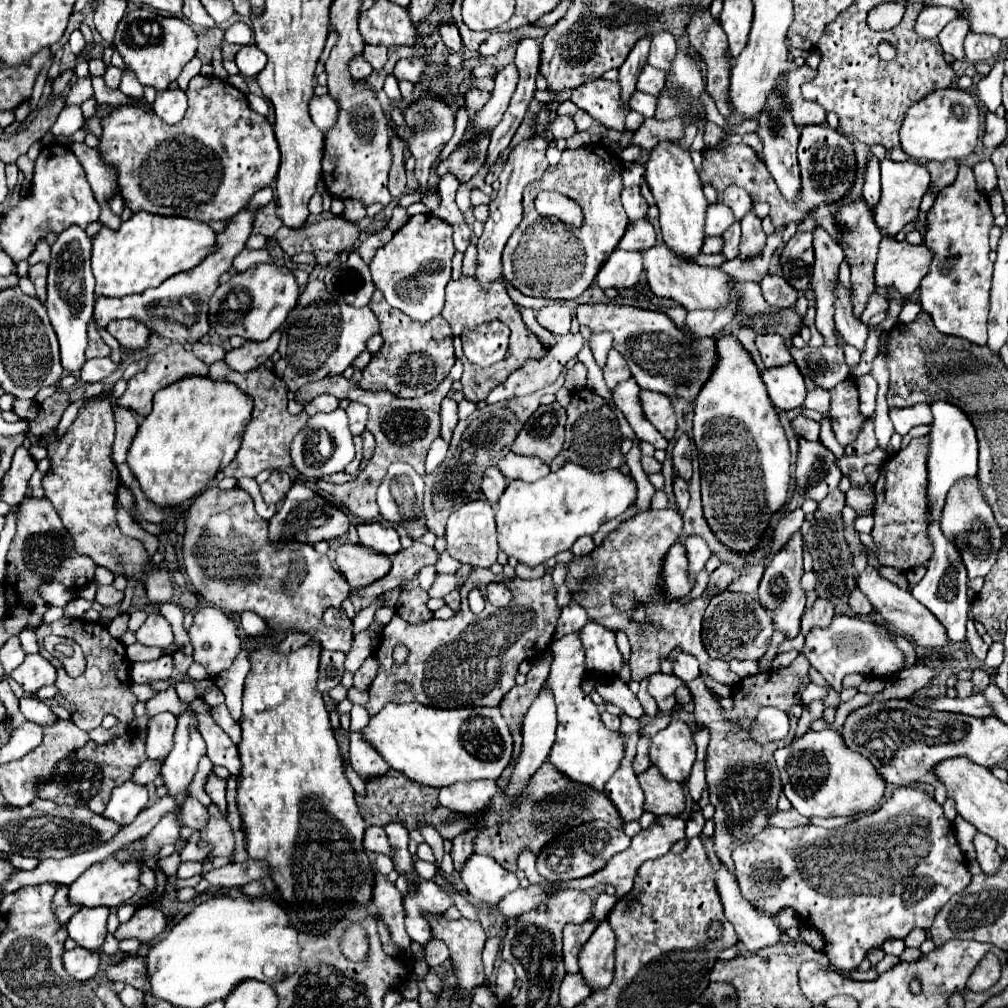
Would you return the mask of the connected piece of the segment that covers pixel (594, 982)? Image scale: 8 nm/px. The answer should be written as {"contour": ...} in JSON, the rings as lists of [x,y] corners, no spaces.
{"contour":[[[603,920],[579,954],[579,968],[593,990],[607,988],[613,980],[613,948],[615,932],[607,920]]]}

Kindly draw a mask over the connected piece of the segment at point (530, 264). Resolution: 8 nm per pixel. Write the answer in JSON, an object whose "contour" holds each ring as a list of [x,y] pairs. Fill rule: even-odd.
{"contour":[[[589,144],[577,150],[563,150],[561,162],[557,166],[551,166],[545,170],[545,174],[531,182],[523,192],[523,220],[511,234],[509,242],[503,250],[503,276],[525,296],[537,296],[537,298],[553,298],[553,300],[573,300],[579,298],[595,280],[599,268],[605,264],[605,260],[611,256],[611,252],[617,248],[619,240],[623,238],[629,220],[621,206],[621,190],[623,190],[623,178],[621,178],[621,160],[609,152],[603,144]],[[541,190],[555,190],[565,194],[567,198],[575,200],[583,210],[583,224],[573,226],[561,220],[552,220],[550,217],[539,216],[535,212],[533,200]]]}

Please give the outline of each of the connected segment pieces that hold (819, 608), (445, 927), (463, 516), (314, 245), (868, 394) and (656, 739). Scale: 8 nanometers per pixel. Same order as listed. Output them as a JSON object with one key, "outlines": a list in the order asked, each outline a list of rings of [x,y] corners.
{"outlines":[[[[819,598],[815,602],[815,606],[803,614],[801,618],[801,634],[809,632],[811,628],[827,628],[827,624],[831,624],[835,612],[833,612],[833,604],[829,600],[823,600]]],[[[431,916],[431,930],[435,938],[443,940],[451,950],[451,962],[457,970],[461,996],[469,992],[473,986],[483,984],[483,964],[481,950],[487,940],[485,930],[479,920],[443,920],[441,916]]],[[[471,500],[457,508],[447,520],[447,552],[461,564],[473,564],[479,568],[489,568],[497,562],[497,538],[495,538],[495,514],[491,504],[483,500]]],[[[335,216],[329,220],[321,220],[317,224],[303,224],[303,228],[281,226],[275,234],[275,240],[289,256],[317,250],[333,250],[339,254],[353,246],[359,232],[361,230],[357,224],[341,216]]],[[[863,374],[863,376],[853,376],[857,390],[859,390],[859,410],[865,418],[873,416],[875,410],[875,396],[877,396],[877,382],[871,374]]],[[[673,718],[667,728],[651,738],[649,758],[651,764],[659,768],[665,780],[687,784],[691,776],[691,766],[695,762],[691,728],[683,720]]]]}

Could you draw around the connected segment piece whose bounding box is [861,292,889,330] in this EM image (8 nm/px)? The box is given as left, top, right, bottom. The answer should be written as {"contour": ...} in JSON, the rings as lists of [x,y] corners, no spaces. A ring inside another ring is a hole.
{"contour":[[[873,292],[871,294],[871,298],[869,298],[869,302],[867,302],[867,308],[865,308],[865,312],[861,314],[861,322],[868,326],[869,330],[875,329],[875,326],[869,326],[869,321],[875,314],[879,314],[879,312],[885,312],[889,308],[889,302],[887,302],[887,298],[881,294],[881,292]]]}

